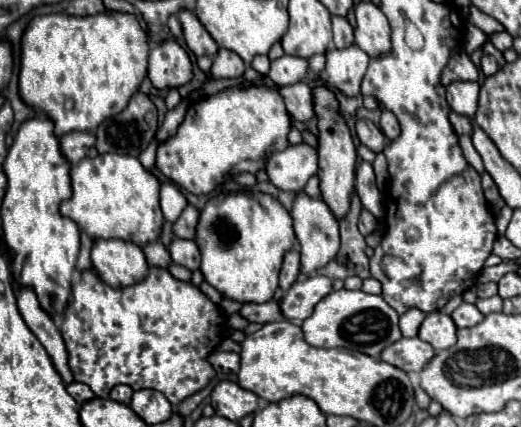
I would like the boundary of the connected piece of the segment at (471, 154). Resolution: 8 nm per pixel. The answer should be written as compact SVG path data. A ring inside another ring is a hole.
M462 135L459 137L460 146L466 161L471 167L473 167L478 173L482 174L485 170L482 159L478 152L475 150L471 136Z

